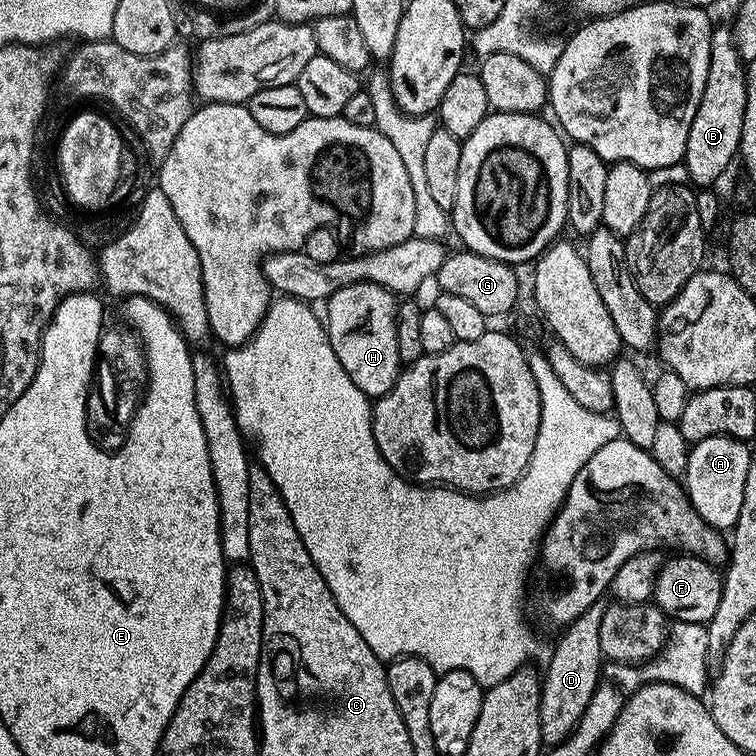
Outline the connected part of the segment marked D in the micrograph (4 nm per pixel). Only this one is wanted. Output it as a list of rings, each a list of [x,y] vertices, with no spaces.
[[[607,597],[599,599],[561,631],[563,634],[552,652],[547,670],[544,670],[540,690],[539,728],[545,745],[555,746],[570,738],[585,713],[594,690],[601,683],[604,665],[601,626],[609,603]]]

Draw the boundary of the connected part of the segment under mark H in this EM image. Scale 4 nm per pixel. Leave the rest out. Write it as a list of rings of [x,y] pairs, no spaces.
[[[371,282],[342,286],[342,290],[338,290],[338,294],[326,302],[326,327],[330,346],[334,346],[338,362],[342,362],[342,370],[350,374],[350,382],[354,382],[354,386],[358,386],[358,390],[370,398],[385,396],[402,371],[396,329],[397,303],[393,293]]]

